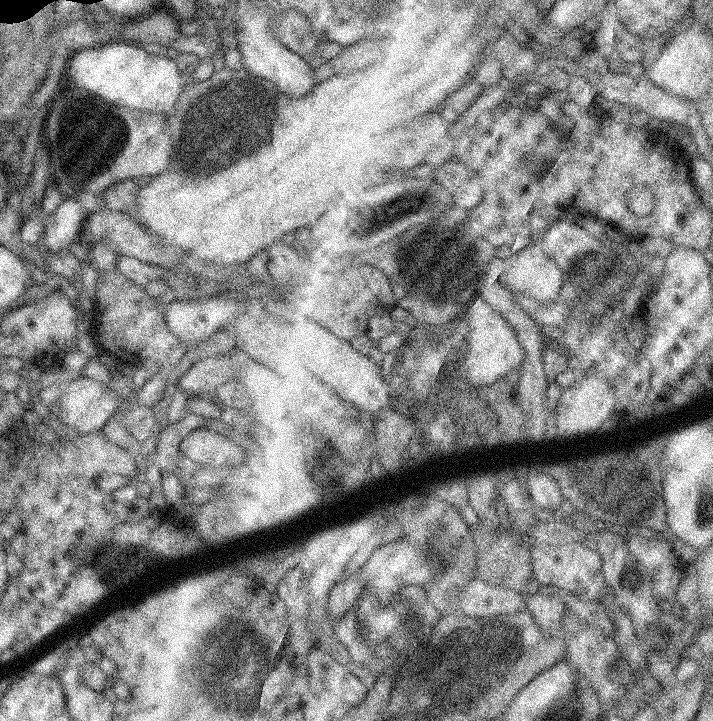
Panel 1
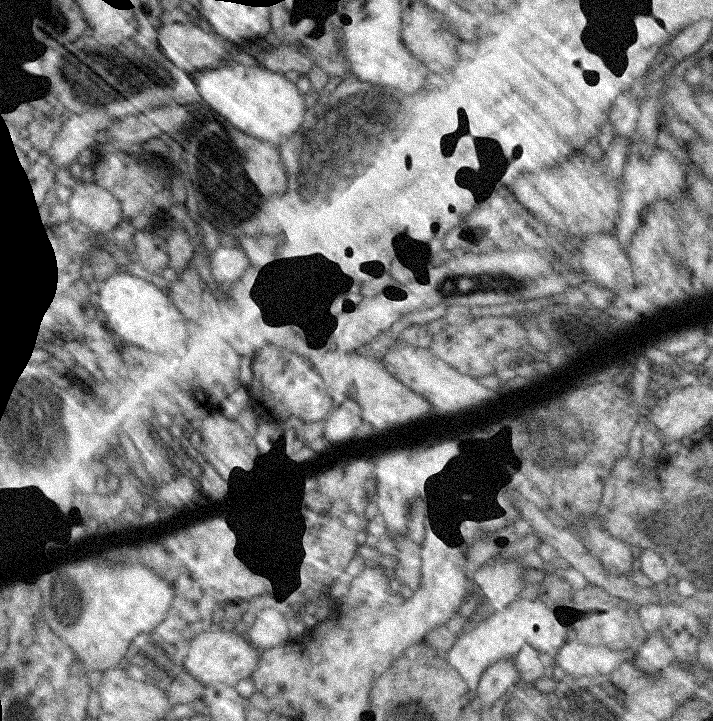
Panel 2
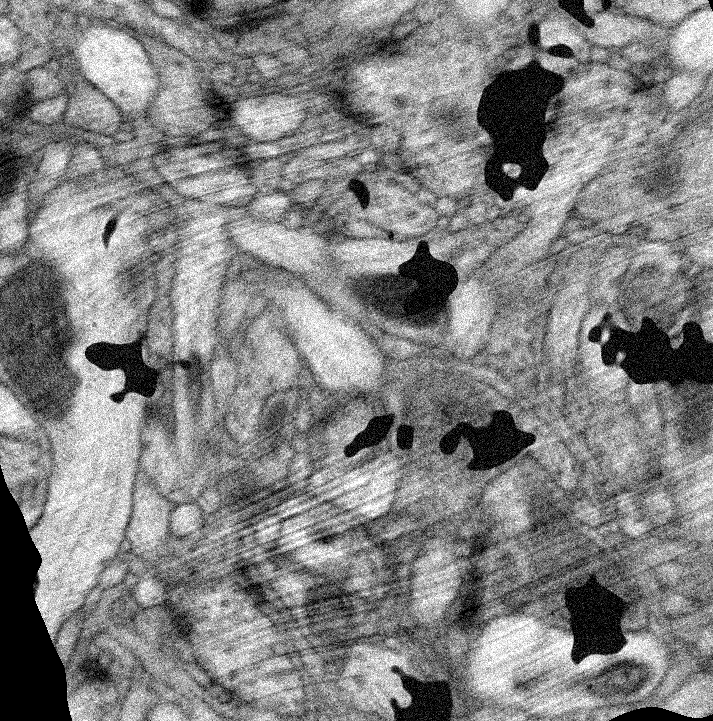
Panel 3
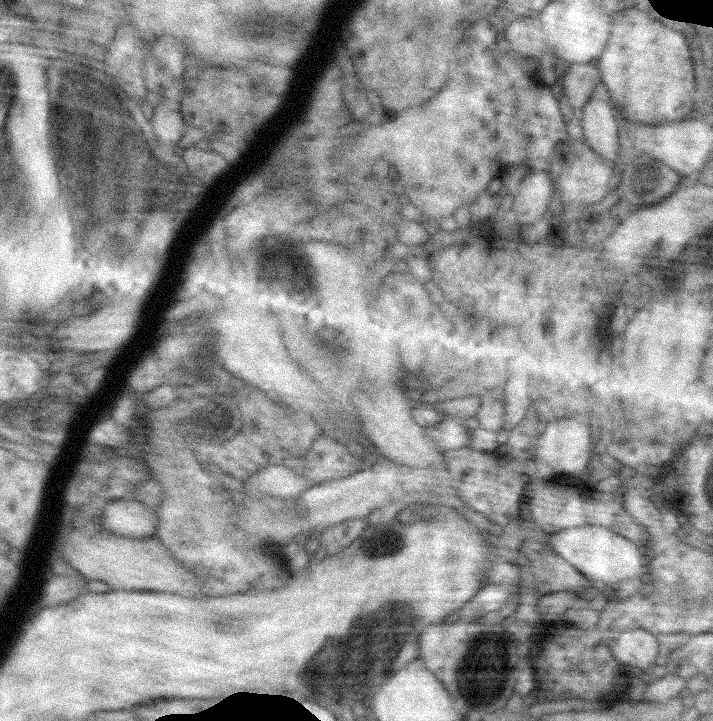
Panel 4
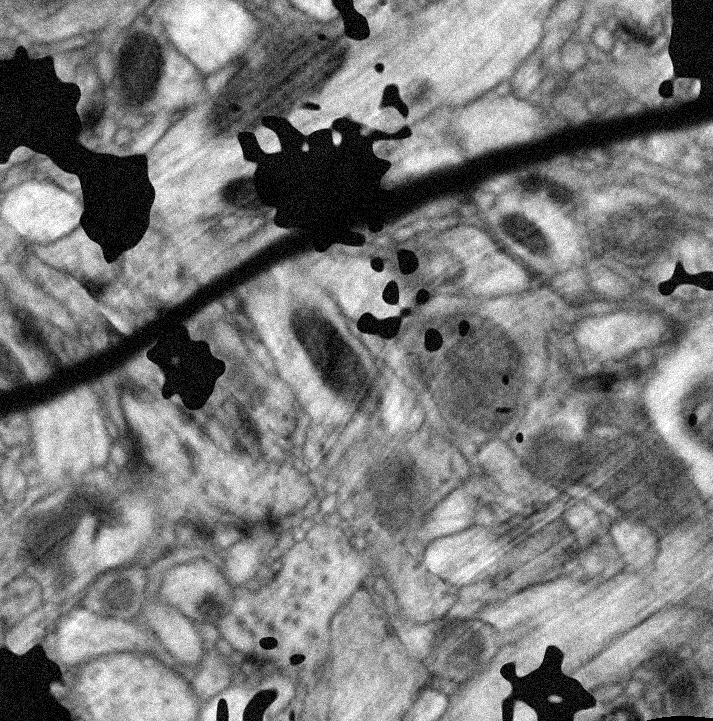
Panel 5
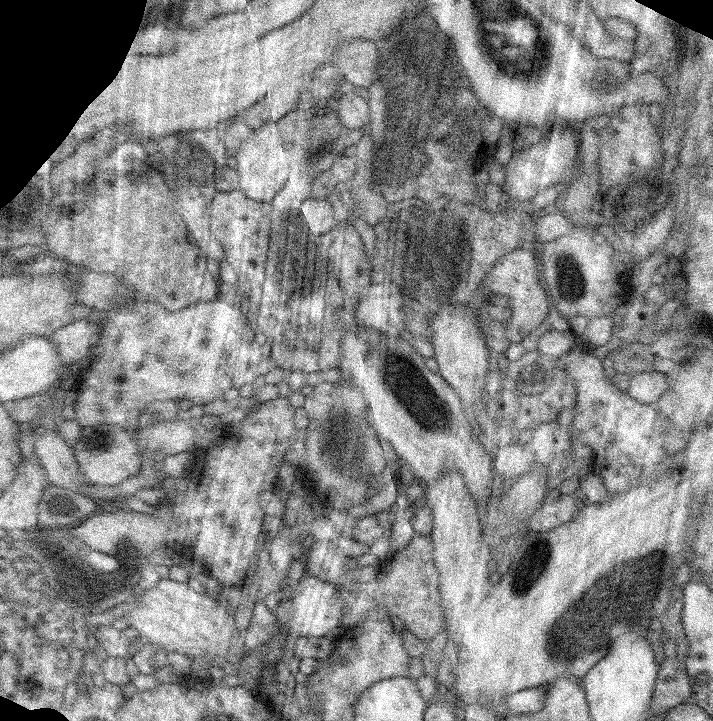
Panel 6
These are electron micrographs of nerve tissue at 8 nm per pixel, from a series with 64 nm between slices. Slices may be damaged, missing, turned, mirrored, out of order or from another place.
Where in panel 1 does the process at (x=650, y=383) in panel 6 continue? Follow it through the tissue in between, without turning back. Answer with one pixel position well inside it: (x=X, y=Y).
(x=466, y=186)

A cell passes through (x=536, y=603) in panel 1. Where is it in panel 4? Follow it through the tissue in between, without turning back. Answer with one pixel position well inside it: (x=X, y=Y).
(x=167, y=54)

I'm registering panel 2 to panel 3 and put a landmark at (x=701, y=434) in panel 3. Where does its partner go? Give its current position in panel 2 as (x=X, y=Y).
(x=615, y=709)

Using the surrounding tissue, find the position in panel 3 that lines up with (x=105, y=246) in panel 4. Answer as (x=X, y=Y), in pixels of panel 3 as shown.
(x=513, y=579)

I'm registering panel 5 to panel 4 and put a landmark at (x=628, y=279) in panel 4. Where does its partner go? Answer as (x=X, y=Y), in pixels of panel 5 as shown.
(x=120, y=494)

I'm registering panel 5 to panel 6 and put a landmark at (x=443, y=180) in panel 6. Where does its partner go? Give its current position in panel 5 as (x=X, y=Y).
(x=554, y=400)

